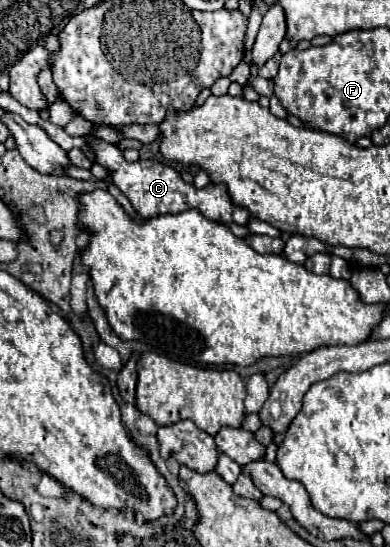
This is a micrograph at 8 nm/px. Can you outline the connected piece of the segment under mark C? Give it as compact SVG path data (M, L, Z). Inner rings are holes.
M85 135L89 139L87 147L91 149L91 153L95 155L95 163L103 165L105 169L111 171L111 179L113 183L129 197L131 205L145 217L155 217L155 215L165 215L165 213L181 213L185 209L201 209L201 213L211 219L211 221L217 221L217 223L231 223L231 219L239 225L245 225L247 219L249 219L249 211L243 209L243 207L237 207L231 203L229 199L229 193L227 193L227 187L225 185L215 185L215 183L209 183L205 189L195 189L193 185L185 183L181 179L181 175L167 167L167 165L161 165L159 161L135 161L135 163L127 163L121 149L117 145L111 145L95 135Z

